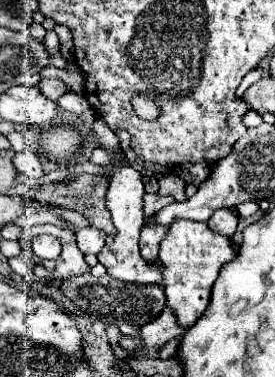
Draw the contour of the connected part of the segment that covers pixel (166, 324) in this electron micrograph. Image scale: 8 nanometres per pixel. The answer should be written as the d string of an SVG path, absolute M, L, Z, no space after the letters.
M166 308L154 322L148 322L142 326L142 338L130 338L130 336L122 336L120 344L126 350L150 350L150 352L158 352L160 346L164 346L168 340L172 338L180 338L186 334L186 328L180 326L176 322L176 314Z

